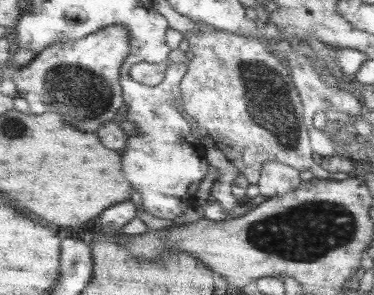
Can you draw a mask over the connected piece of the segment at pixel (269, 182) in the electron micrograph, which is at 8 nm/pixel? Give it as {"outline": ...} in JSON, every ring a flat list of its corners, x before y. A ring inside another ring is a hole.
{"outline":[[275,160,265,162,263,176,259,180,261,196,273,198,279,194,287,194,287,192,293,192,299,184,301,184,301,180,299,180,299,172,295,168,275,162]]}

